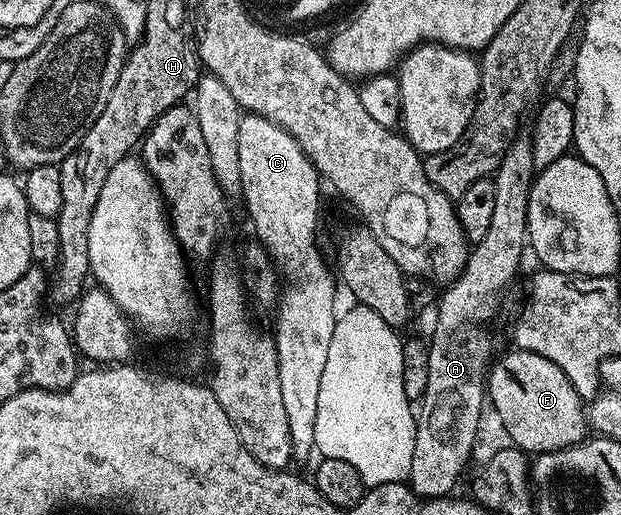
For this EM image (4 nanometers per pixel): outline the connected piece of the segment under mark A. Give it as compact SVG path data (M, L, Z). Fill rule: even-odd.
M519 137L512 141L512 145L504 153L504 157L500 161L497 171L494 172L492 178L496 185L496 201L492 205L492 225L488 229L488 234L484 237L484 241L473 244L470 252L470 257L462 272L459 273L457 279L445 288L446 291L442 295L442 300L438 303L438 320L434 323L434 336L429 336L428 346L428 389L424 389L420 406L416 411L416 445L413 450L412 467L408 478L408 486L414 490L415 495L423 499L444 499L451 494L450 491L458 483L458 478L462 475L462 470L466 467L466 462L470 459L470 454L474 451L474 442L478 439L478 426L482 423L482 406L485 408L488 403L488 387L484 380L488 375L488 364L491 362L492 354L490 355L490 335L482 328L482 323L486 323L498 311L498 302L502 299L502 290L509 285L514 279L514 274L518 271L518 266L522 263L522 254L527 254L528 251L528 197L530 196L530 186L534 183L536 168L534 158L532 157L532 145L529 138Z

